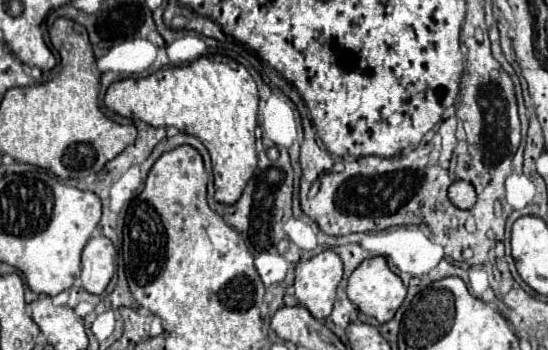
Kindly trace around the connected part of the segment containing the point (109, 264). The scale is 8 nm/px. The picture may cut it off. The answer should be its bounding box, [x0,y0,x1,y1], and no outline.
[81,236,115,294]

